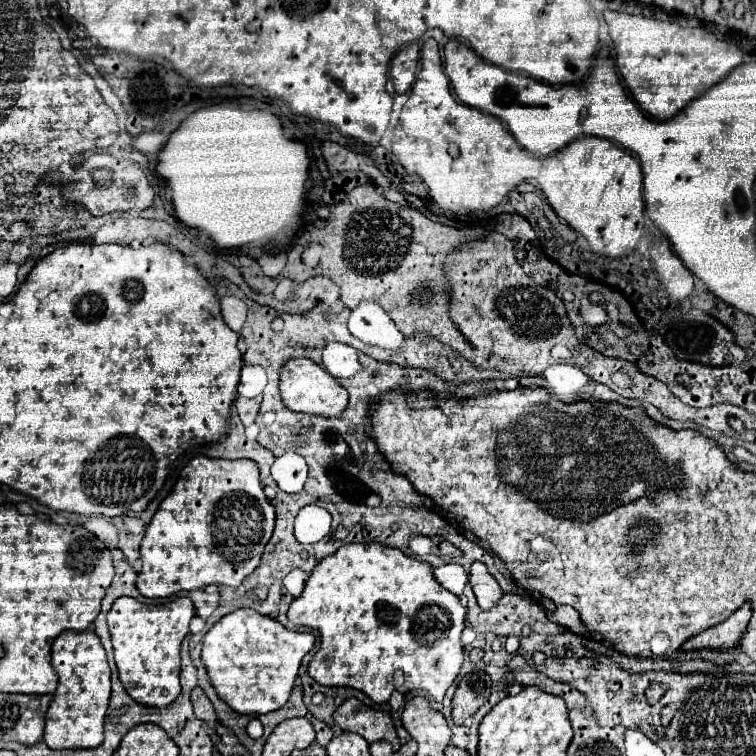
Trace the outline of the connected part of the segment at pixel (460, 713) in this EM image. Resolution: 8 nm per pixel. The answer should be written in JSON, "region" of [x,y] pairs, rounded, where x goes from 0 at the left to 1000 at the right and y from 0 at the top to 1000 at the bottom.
{"region":[[[638,886],[616,892],[601,918],[598,926],[598,952],[611,960],[616,950],[622,950],[648,921],[648,894]]]}

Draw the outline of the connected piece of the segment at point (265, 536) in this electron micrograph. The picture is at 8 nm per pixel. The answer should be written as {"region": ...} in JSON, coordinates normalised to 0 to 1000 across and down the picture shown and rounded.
{"region":[[[272,603],[254,606],[238,624],[230,648],[212,667],[193,698],[185,722],[185,757],[180,778],[193,791],[222,791],[241,780],[267,780],[278,772],[317,775],[344,743],[349,722],[362,704],[362,669],[349,656],[341,616],[333,608],[283,608]]]}

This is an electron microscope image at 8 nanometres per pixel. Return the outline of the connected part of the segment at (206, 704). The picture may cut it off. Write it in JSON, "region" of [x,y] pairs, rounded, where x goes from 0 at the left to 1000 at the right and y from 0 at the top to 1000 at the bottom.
{"region":[[[257,910],[254,913],[254,931],[257,931],[257,944],[270,952],[270,955],[286,955],[286,942],[275,926],[275,921],[270,918],[267,910]]]}

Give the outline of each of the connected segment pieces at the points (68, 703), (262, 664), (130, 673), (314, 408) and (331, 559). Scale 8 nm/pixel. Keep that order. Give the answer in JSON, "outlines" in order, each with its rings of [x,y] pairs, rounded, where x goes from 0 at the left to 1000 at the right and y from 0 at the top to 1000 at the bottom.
{"outlines":[[[[82,836],[69,852],[69,878],[79,899],[61,942],[58,981],[69,992],[132,987],[146,926],[146,881],[130,841],[124,841],[124,836]]],[[[317,804],[291,817],[267,847],[267,873],[288,921],[315,944],[344,947],[373,937],[389,910],[399,870],[415,857],[415,839],[378,833],[368,820]]],[[[156,791],[143,815],[151,870],[164,913],[188,934],[220,937],[238,918],[238,852],[249,839],[257,802],[251,791],[233,791],[220,799],[188,799],[177,791]]],[[[394,471],[384,474],[378,484],[370,489],[370,521],[378,540],[389,545],[405,545],[405,548],[421,548],[421,550],[450,550],[458,540],[458,513],[439,500],[426,484],[415,481],[410,474]]],[[[458,720],[444,733],[431,735],[410,757],[402,783],[384,799],[381,820],[423,836],[423,860],[407,878],[407,892],[426,907],[460,907],[481,915],[495,929],[513,929],[521,915],[521,892],[529,886],[534,902],[529,915],[563,913],[571,926],[582,929],[608,889],[614,860],[608,839],[614,833],[614,812],[608,791],[585,778],[571,751],[526,725],[505,725],[503,720]]]]}

